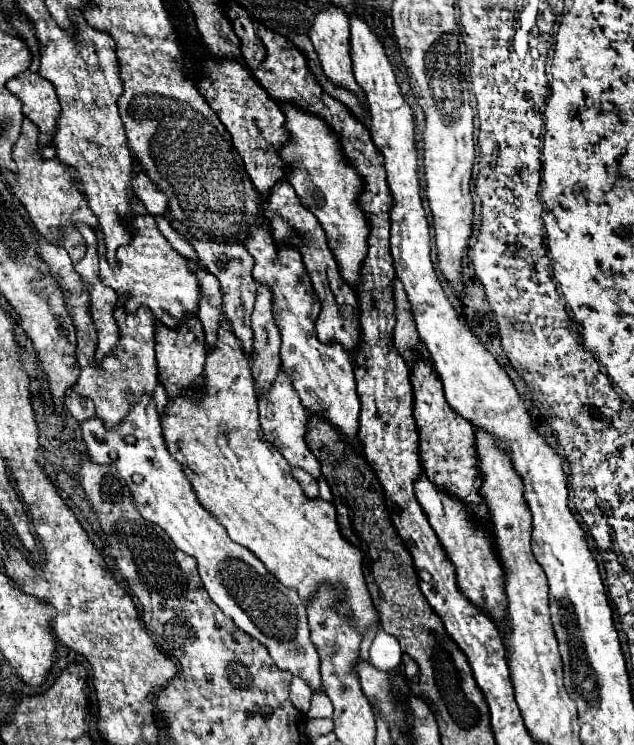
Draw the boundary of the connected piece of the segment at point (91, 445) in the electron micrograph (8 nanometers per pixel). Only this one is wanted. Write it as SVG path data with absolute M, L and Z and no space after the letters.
M143 392L139 402L131 406L127 418L113 430L105 430L103 422L93 416L81 422L81 434L87 444L87 454L95 464L109 464L109 452L119 452L115 466L133 494L135 508L147 522L161 526L175 548L197 560L203 586L223 614L227 614L237 628L259 640L269 650L277 668L303 678L315 692L323 690L319 654L309 636L307 602L299 598L295 588L283 586L253 552L235 544L225 528L195 500L181 464L167 452L153 396Z

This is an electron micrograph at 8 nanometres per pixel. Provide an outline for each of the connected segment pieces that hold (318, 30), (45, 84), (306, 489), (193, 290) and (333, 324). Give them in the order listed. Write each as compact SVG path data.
M319 12L315 16L315 24L311 28L311 42L319 56L323 74L339 88L345 88L353 92L363 108L367 108L367 100L363 96L363 90L359 84L355 84L353 72L351 72L351 54L349 54L349 18L343 16L343 12Z
M33 72L17 74L7 82L7 88L23 102L23 116L29 118L39 128L39 152L41 158L55 156L55 128L57 116L61 112L55 88L49 80Z
M293 468L293 476L295 476L295 480L301 484L303 494L305 494L307 498L311 498L311 500L319 498L319 486L317 486L317 482L315 482L307 472L301 472L299 468Z
M151 214L147 216L131 216L127 220L131 228L131 242L121 246L115 256L115 268L109 266L105 258L103 244L99 246L99 278L105 286L117 292L117 296L125 298L125 310L131 312L139 308L141 304L147 304L157 320L161 320L169 328L177 328L187 312L197 312L199 304L199 284L195 280L195 274L187 268L187 258L183 258L179 252L171 248L171 244L165 240L165 236L157 230L155 218Z
M289 182L275 184L275 190L271 190L269 198L265 202L261 202L261 206L265 210L265 216L269 220L269 226L273 230L273 238L277 240L277 244L281 244L281 246L291 244L291 246L299 248L299 252L303 256L303 264L311 276L313 290L321 300L321 314L319 314L317 326L315 326L319 340L325 344L335 340L345 350L355 352L355 348L359 346L359 304L355 300L353 288L339 274L335 256L327 246L327 236L319 224L319 220L307 208L303 208L303 204L299 202L299 198Z

